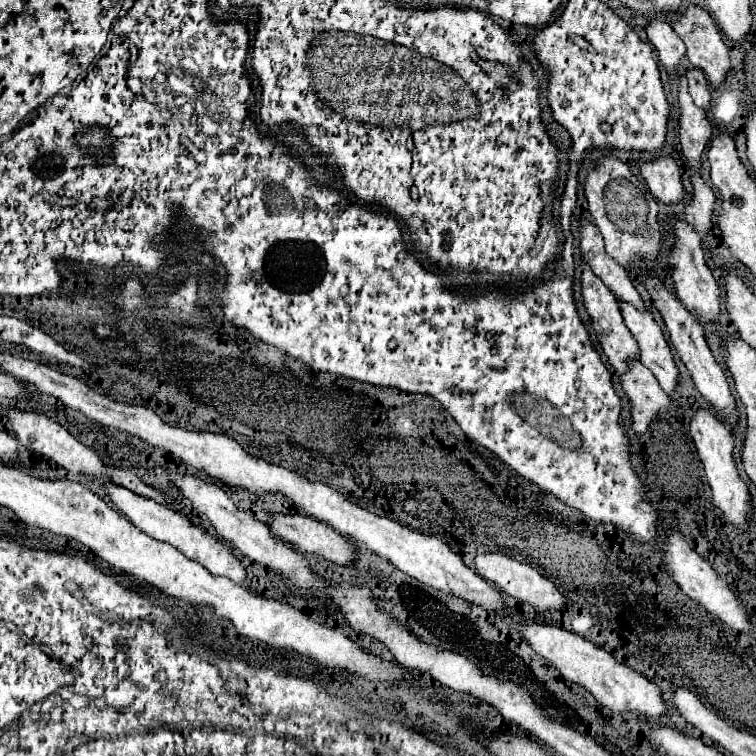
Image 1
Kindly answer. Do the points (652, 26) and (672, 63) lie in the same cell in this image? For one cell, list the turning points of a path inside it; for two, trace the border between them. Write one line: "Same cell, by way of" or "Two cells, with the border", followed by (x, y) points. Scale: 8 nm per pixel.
Same cell, by way of (665, 44)

